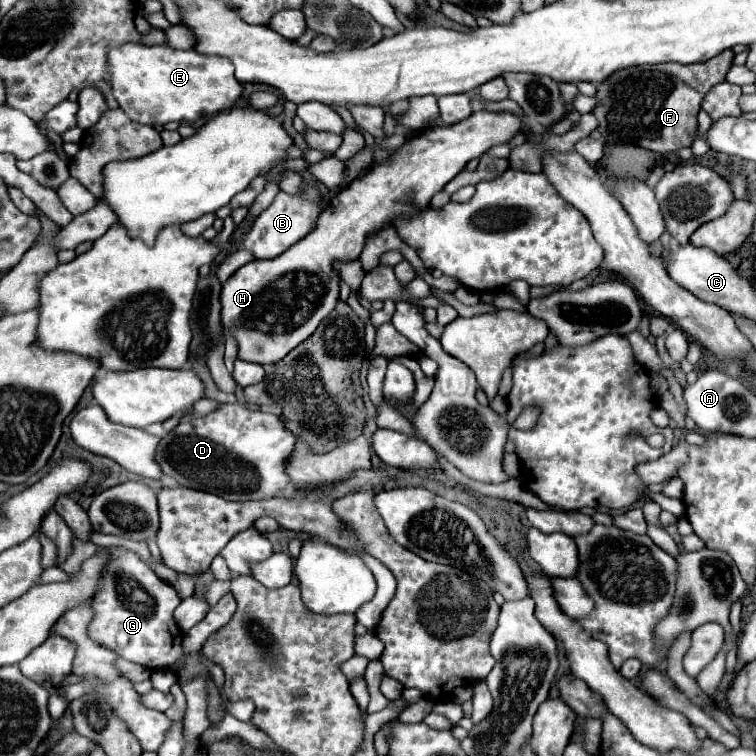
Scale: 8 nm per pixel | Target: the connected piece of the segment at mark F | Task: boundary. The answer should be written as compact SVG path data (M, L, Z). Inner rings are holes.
M729 49L705 63L659 63L631 67L609 75L605 83L599 83L599 91L595 95L597 107L593 111L605 143L631 143L659 155L689 147L693 143L693 129L697 129L701 101L713 85L725 81L733 55L735 53Z

